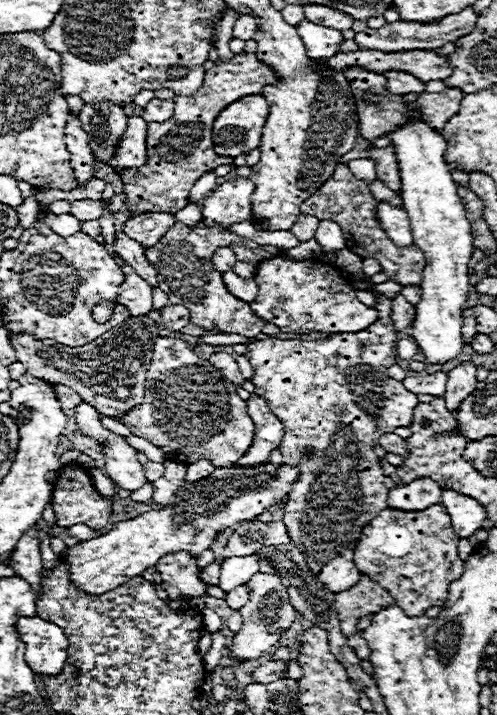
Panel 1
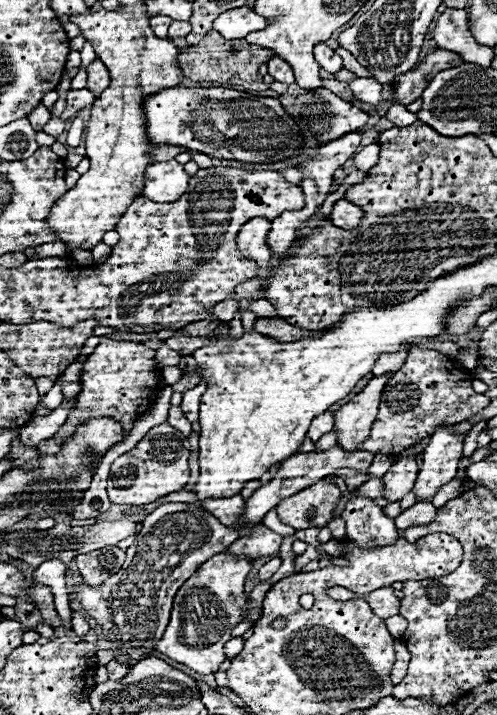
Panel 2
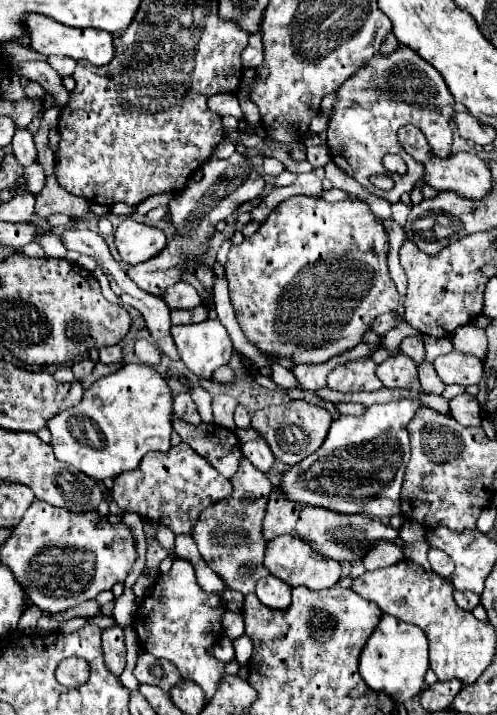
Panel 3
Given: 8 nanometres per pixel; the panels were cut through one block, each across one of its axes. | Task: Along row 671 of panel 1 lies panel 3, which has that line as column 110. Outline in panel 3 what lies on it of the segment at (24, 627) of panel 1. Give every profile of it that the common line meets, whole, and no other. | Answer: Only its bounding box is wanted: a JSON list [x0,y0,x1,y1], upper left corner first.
[28,16,114,66]

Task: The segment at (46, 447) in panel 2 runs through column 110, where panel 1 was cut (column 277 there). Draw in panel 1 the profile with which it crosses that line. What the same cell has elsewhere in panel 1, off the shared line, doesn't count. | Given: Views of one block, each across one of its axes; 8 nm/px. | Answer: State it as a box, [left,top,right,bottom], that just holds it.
[246,294,418,592]

